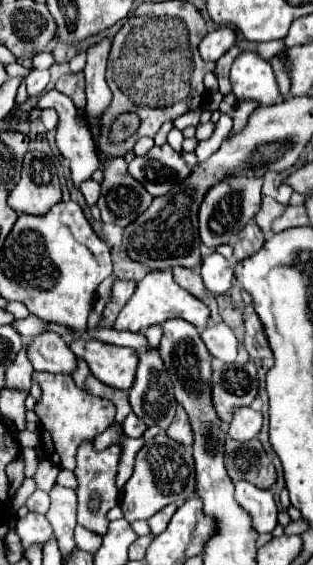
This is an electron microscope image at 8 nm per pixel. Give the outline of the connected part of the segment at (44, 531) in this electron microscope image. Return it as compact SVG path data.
M28 512L24 518L18 520L16 524L16 532L22 538L24 548L28 548L30 544L44 544L50 536L52 536L52 526L46 520L44 514L38 512Z

